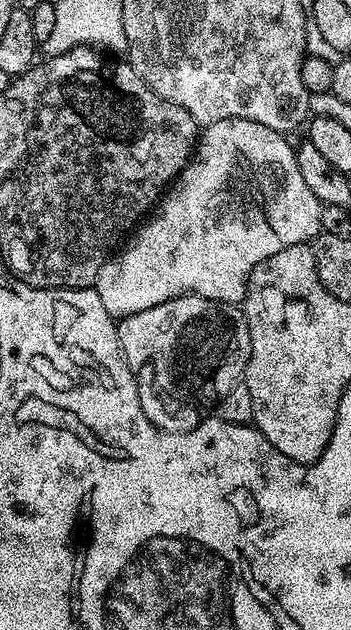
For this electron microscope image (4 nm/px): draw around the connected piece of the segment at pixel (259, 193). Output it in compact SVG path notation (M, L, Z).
M242 118L215 120L215 124L204 127L189 163L166 189L156 209L140 223L129 247L122 254L114 253L99 268L95 289L99 300L103 300L103 308L120 320L184 294L241 304L251 272L260 262L275 256L275 252L283 252L283 248L291 248L291 244L312 243L322 233L323 204L307 188L299 172L297 151L285 138L288 137L280 130L263 128L255 120Z

